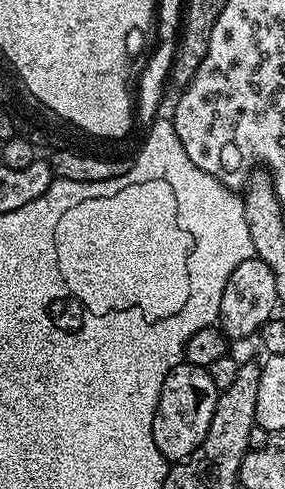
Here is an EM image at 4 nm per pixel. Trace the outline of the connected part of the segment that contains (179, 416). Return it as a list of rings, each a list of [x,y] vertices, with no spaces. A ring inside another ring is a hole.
[[[180,363],[172,373],[168,373],[157,399],[157,411],[151,428],[157,451],[161,451],[168,462],[186,461],[187,456],[205,439],[205,431],[209,431],[220,392],[206,368]]]

